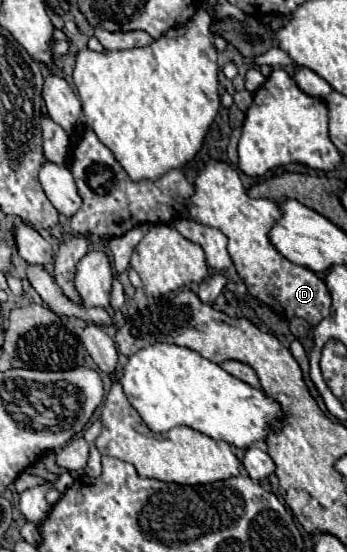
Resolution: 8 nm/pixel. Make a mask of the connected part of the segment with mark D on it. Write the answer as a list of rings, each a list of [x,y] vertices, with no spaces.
[[[208,160],[194,180],[194,194],[184,202],[190,216],[206,226],[218,228],[228,238],[228,254],[236,266],[236,272],[244,280],[248,292],[268,304],[284,318],[300,316],[308,324],[316,326],[330,314],[330,292],[324,280],[312,270],[288,262],[276,252],[268,240],[268,230],[280,218],[280,208],[272,200],[250,198],[238,172],[218,160]]]

